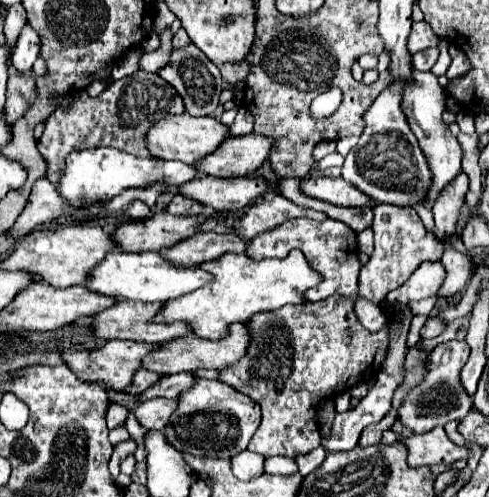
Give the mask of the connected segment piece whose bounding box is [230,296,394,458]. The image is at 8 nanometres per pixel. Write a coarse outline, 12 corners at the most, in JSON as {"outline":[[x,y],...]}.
{"outline":[[354,298],[254,314],[230,368],[258,368],[250,450],[320,446],[316,412],[372,380],[388,328]]}

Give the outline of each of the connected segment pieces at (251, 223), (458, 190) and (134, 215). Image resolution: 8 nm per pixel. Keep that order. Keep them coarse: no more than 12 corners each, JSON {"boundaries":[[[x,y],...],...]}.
{"boundaries":[[[284,196],[254,202],[234,230],[250,240],[274,226],[306,216],[326,216],[294,206]],[[462,172],[432,208],[434,236],[448,242],[454,234],[468,176]],[[134,200],[128,206],[132,220],[144,220],[150,214],[142,200]]]}

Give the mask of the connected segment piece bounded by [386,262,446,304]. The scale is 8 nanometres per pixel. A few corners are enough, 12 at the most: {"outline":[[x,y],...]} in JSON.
{"outline":[[424,262],[386,302],[406,304],[436,296],[446,270]]}

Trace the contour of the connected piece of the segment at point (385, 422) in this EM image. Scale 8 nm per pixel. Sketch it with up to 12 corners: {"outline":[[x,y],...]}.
{"outline":[[392,408],[381,421],[368,425],[358,445],[380,444],[382,432],[392,428],[397,410]]}

